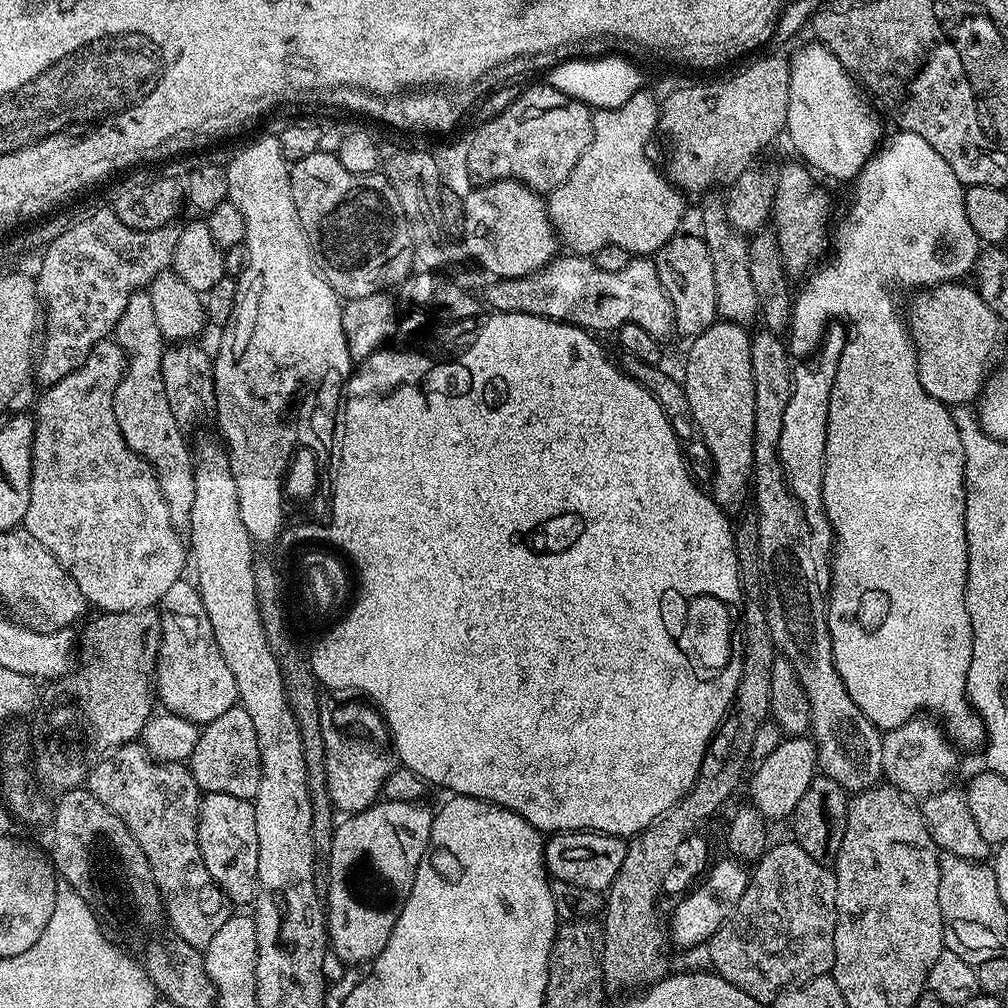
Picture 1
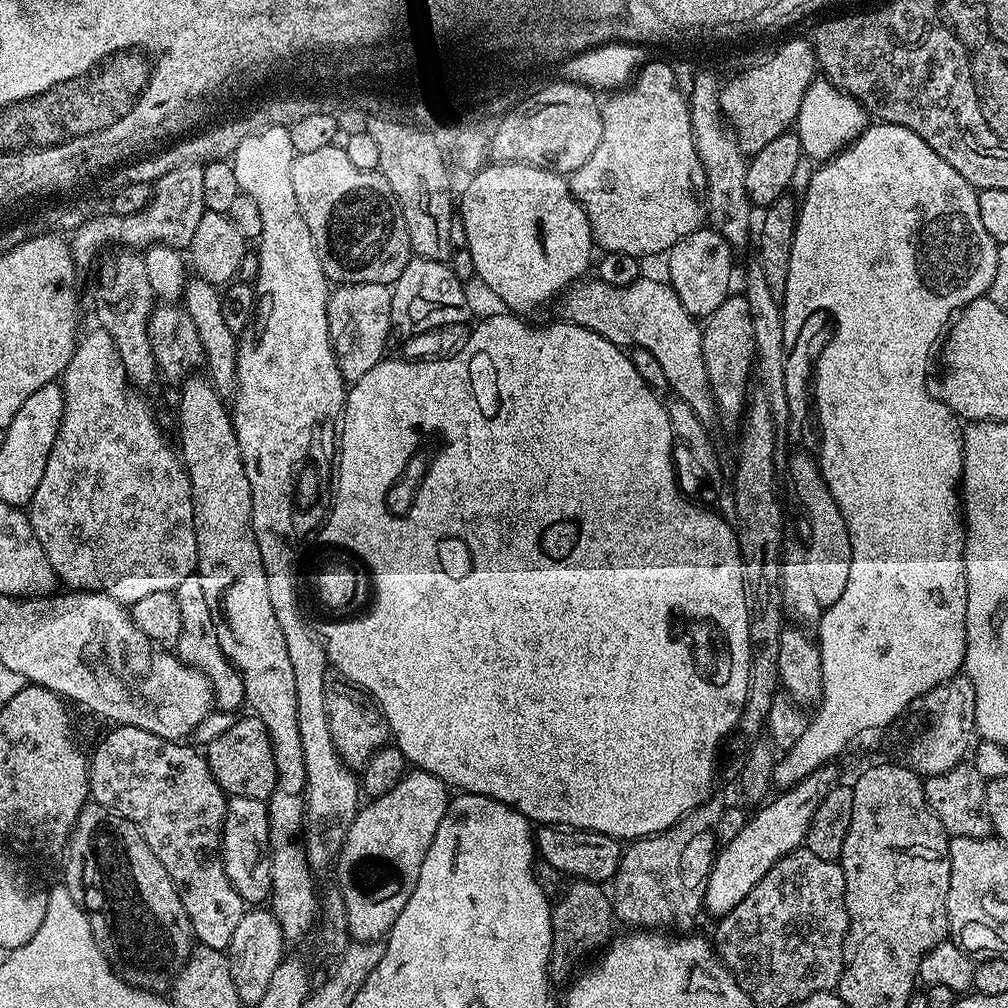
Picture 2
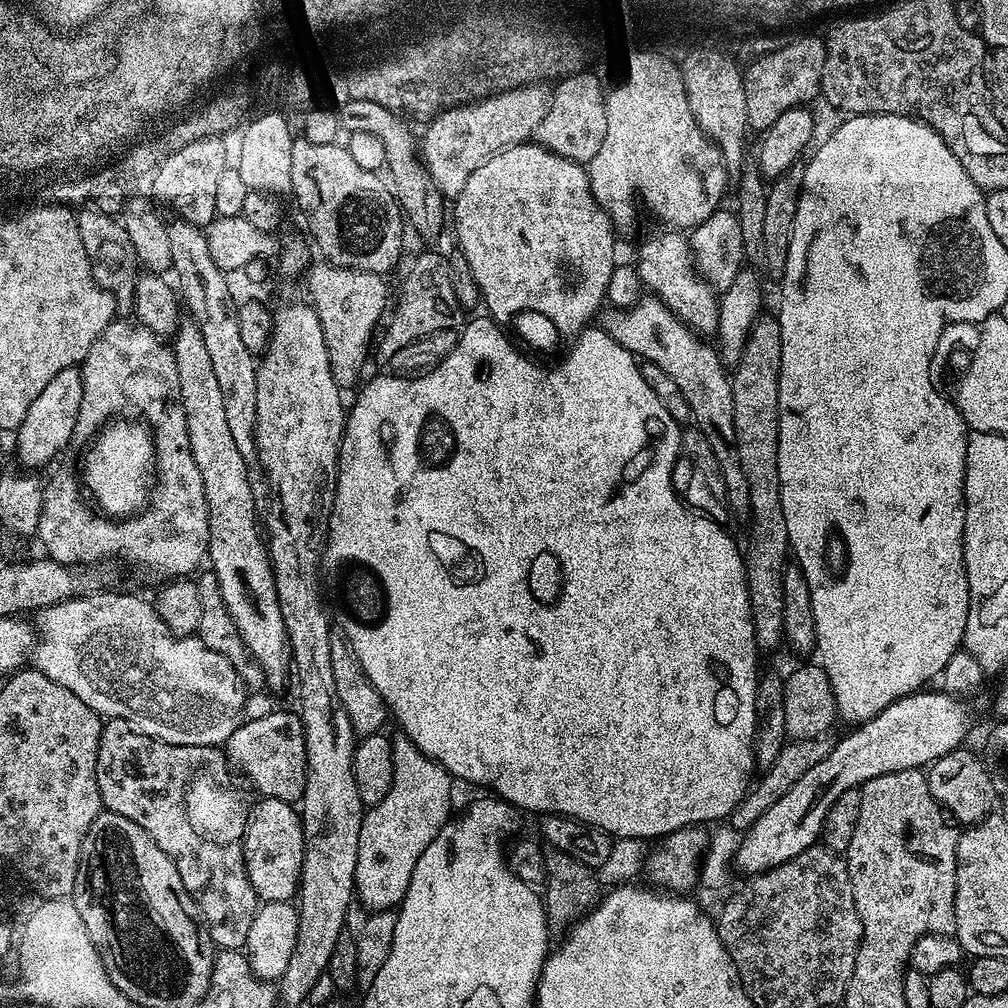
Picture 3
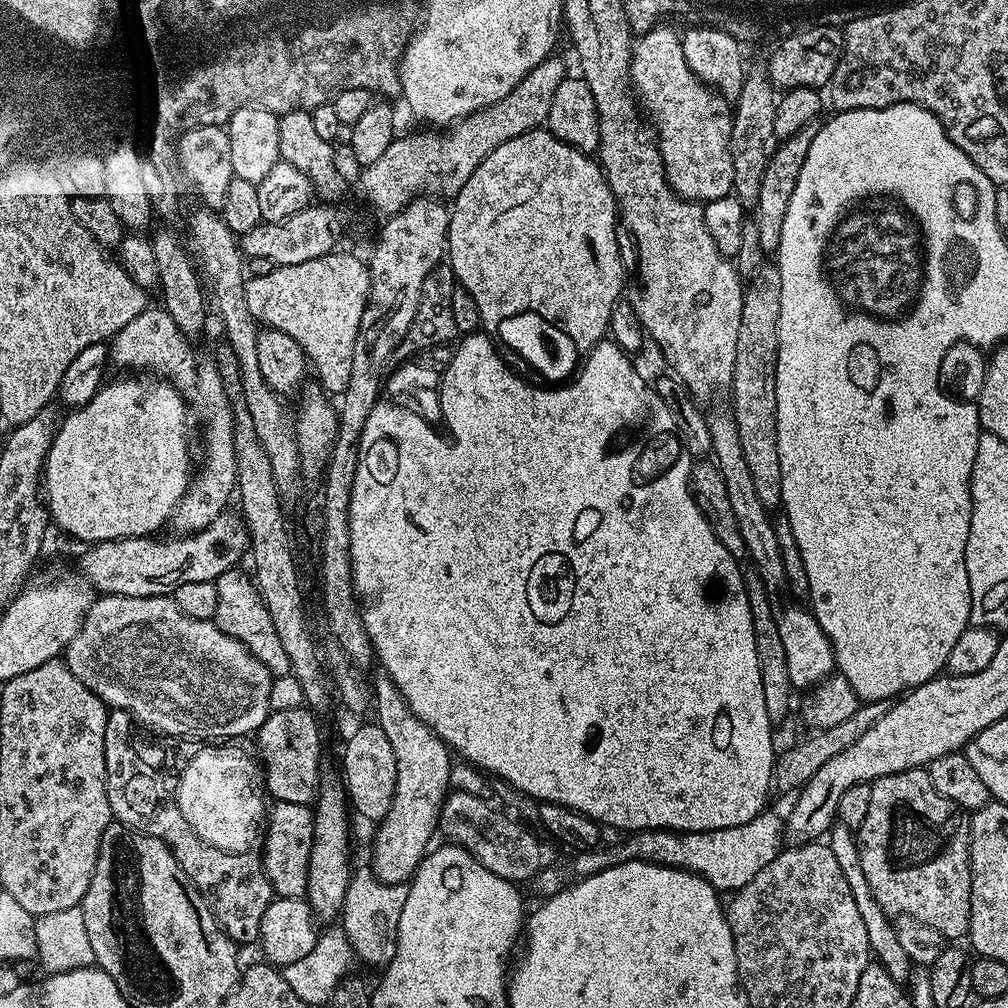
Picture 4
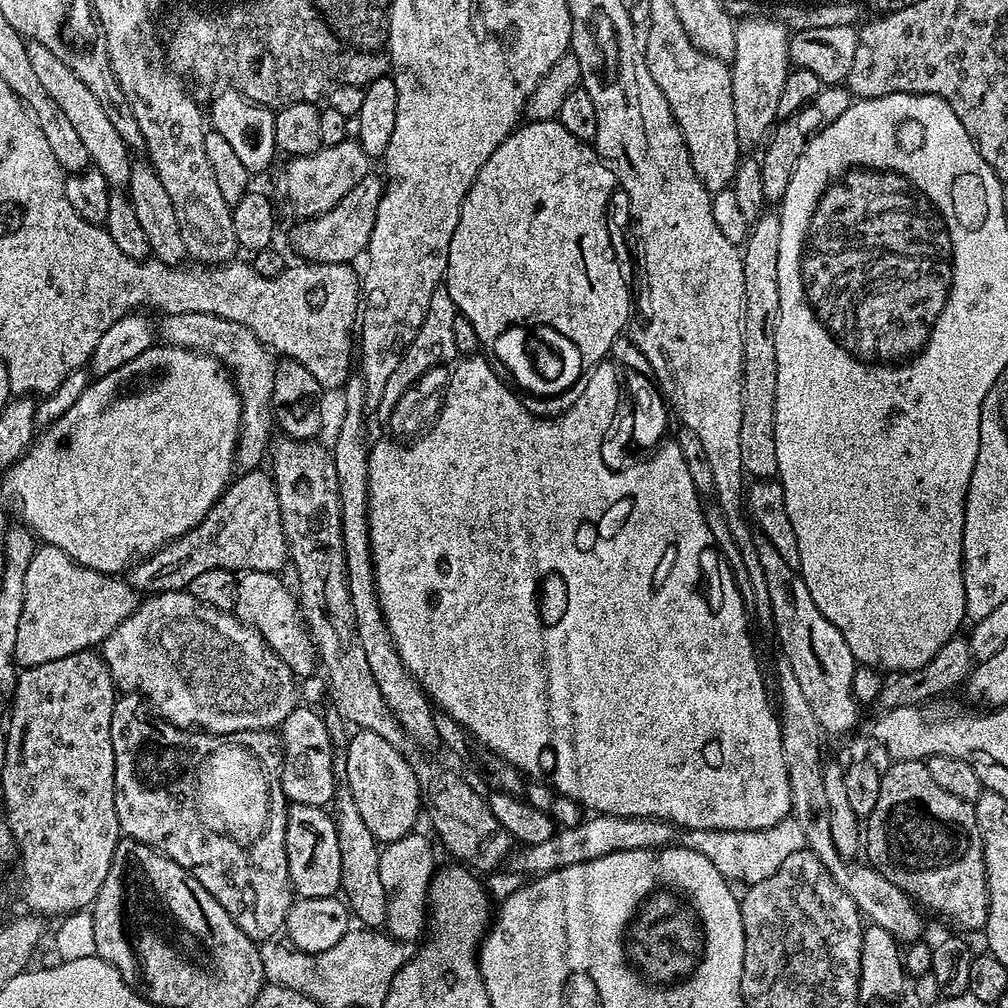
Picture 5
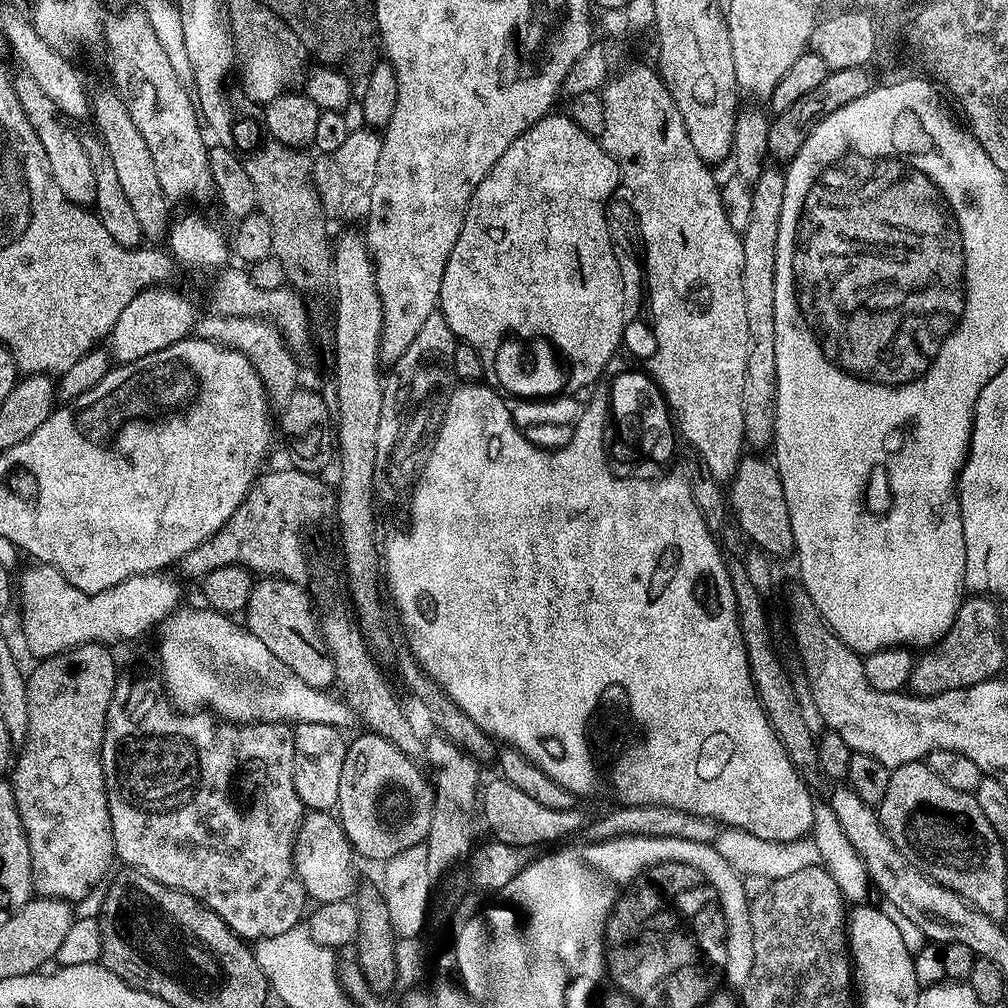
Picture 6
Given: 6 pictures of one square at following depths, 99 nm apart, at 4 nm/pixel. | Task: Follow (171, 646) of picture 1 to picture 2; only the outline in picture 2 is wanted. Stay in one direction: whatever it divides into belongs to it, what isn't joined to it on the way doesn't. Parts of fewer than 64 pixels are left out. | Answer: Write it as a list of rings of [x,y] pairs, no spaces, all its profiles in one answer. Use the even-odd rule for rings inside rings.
[[[190,575],[186,582],[182,582],[175,590],[176,609],[180,615],[180,627],[176,640],[175,655],[179,656],[185,664],[205,672],[212,684],[214,704],[219,711],[236,712],[245,707],[244,683],[240,671],[228,661],[218,646],[218,634],[214,626],[214,618],[210,614],[210,606],[206,606],[206,598],[202,594],[202,578]]]

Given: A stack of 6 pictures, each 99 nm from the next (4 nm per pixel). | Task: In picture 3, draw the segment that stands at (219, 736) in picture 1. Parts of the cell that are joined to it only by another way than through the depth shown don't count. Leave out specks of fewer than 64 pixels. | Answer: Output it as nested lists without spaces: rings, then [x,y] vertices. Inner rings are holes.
[[[277,710],[266,714],[266,718],[241,722],[226,742],[226,760],[260,791],[261,797],[282,798],[282,802],[290,805],[304,799],[306,738],[300,717],[295,711]]]

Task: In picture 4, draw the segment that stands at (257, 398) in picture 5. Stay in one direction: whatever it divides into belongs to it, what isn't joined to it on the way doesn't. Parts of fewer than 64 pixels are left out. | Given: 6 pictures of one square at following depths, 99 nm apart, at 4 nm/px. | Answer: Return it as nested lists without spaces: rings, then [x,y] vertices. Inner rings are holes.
[[[149,306],[142,314],[138,314],[138,318],[134,318],[134,322],[126,322],[126,326],[122,326],[122,330],[118,335],[112,337],[110,341],[110,360],[113,365],[117,364],[120,368],[128,368],[124,370],[140,370],[136,368],[153,368],[157,377],[163,378],[177,386],[185,386],[184,384],[202,384],[202,396],[207,400],[203,404],[203,410],[208,414],[206,420],[206,458],[204,460],[204,469],[195,473],[194,479],[189,483],[188,493],[178,502],[174,513],[175,531],[180,534],[189,532],[201,532],[206,526],[210,526],[210,522],[214,522],[214,518],[218,518],[229,507],[228,499],[233,499],[234,493],[237,491],[236,471],[238,470],[238,462],[235,461],[234,448],[234,407],[231,395],[226,391],[224,382],[218,371],[218,367],[213,359],[206,360],[199,358],[197,352],[192,349],[193,341],[182,334],[182,330],[178,330],[178,326],[174,322],[174,318],[170,318],[170,314],[164,311],[160,306]]]

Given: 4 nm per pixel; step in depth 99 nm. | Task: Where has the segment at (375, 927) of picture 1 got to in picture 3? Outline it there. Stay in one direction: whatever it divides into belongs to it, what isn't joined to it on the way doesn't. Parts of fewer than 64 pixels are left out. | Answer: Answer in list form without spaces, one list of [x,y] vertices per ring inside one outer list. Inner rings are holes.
[[[400,734],[397,737],[392,740],[394,778],[390,790],[382,802],[365,811],[358,834],[354,896],[365,909],[376,914],[395,909],[403,902],[414,866],[418,866],[418,858],[422,858],[422,850],[434,842],[438,830],[442,830],[454,812],[454,777],[438,762],[422,754],[407,736]]]

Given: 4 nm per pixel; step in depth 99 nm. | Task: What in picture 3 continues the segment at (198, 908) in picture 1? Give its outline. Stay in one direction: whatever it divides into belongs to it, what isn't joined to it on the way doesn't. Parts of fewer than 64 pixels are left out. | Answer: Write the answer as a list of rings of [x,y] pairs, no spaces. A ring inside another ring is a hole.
[[[109,719],[100,729],[96,776],[98,777],[101,805],[107,811],[122,814],[122,818],[130,818],[130,822],[142,826],[142,830],[146,830],[146,834],[150,834],[150,838],[154,838],[158,850],[166,853],[174,862],[174,866],[178,866],[178,874],[182,874],[182,882],[186,886],[186,890],[196,897],[200,906],[200,913],[204,916],[204,923],[207,924],[208,932],[212,936],[212,942],[220,950],[240,950],[244,948],[246,938],[250,934],[250,922],[254,922],[254,914],[258,907],[256,891],[254,886],[250,886],[250,878],[246,874],[246,866],[244,865],[244,828],[248,825],[249,809],[246,804],[244,808],[244,800],[240,797],[239,790],[232,785],[231,775],[233,776],[233,773],[226,763],[225,753],[219,747],[167,744],[161,740],[156,740],[152,736],[147,736],[145,732],[140,732],[125,720]]]

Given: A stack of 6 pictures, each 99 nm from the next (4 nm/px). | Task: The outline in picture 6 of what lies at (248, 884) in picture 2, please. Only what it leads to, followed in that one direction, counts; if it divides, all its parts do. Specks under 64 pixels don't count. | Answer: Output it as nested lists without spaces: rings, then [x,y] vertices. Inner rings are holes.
[[[312,810],[305,815],[296,829],[296,844],[292,847],[292,862],[296,877],[302,882],[305,893],[313,896],[316,904],[329,904],[347,900],[358,887],[356,864],[352,861],[354,849],[344,833],[339,819],[328,810]]]

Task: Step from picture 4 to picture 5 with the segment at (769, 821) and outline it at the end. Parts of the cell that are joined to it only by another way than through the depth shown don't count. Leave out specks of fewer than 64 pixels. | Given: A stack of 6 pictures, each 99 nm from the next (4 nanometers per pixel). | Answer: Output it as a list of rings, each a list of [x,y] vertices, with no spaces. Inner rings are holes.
[[[795,818],[780,820],[774,826],[763,828],[757,832],[754,830],[688,830],[683,833],[683,836],[683,847],[698,850],[698,854],[706,854],[706,858],[710,858],[710,862],[714,862],[714,866],[718,866],[718,872],[728,881],[737,880],[749,885],[762,882],[762,878],[770,878],[770,874],[774,874],[774,870],[778,870],[778,866],[782,866],[782,862],[786,862],[786,858],[790,858],[790,854],[798,854],[805,851],[806,848],[803,826],[801,821]]]

